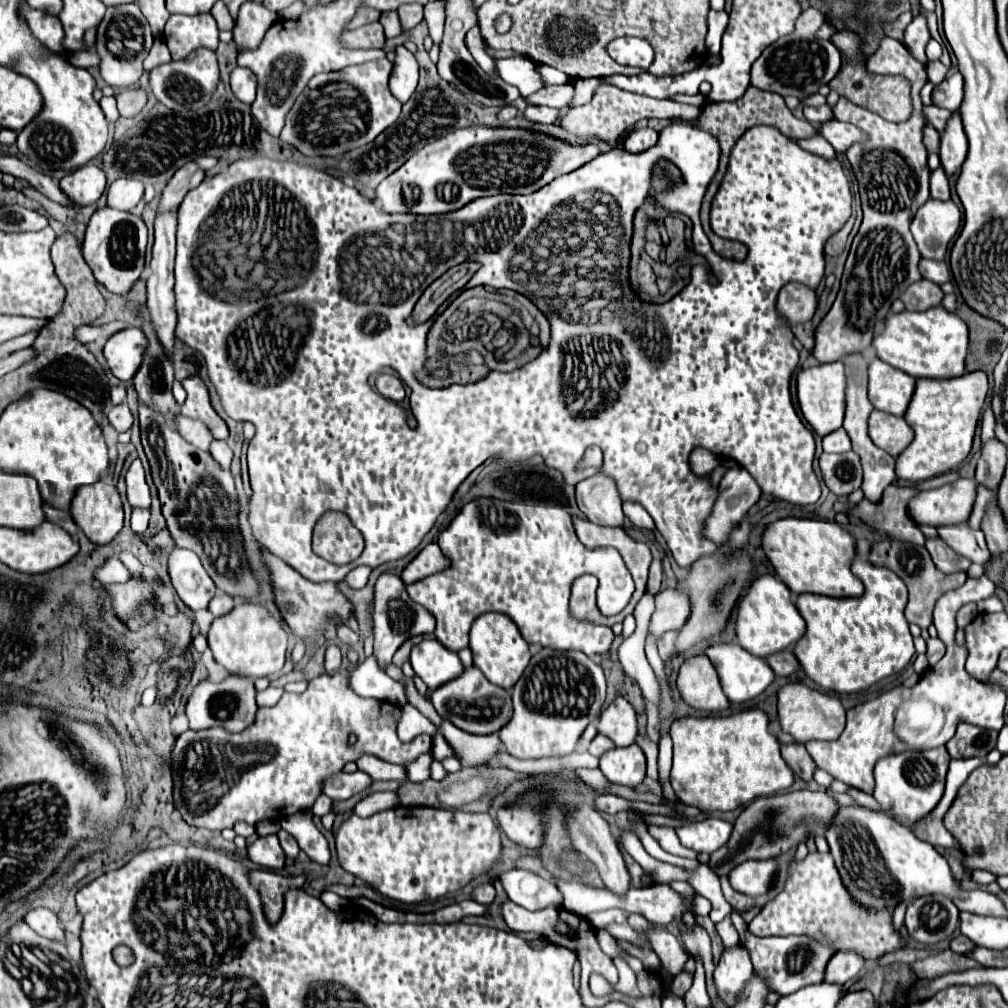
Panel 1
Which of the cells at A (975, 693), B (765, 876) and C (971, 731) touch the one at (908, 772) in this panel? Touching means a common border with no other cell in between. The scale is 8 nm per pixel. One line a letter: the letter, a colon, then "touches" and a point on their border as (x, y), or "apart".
A: touches (899, 752)
B: apart
C: touches (948, 752)

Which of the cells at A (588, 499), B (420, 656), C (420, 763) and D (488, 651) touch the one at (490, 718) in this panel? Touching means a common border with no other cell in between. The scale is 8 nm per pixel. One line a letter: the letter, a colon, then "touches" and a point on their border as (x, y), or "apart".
A: apart
B: touches (448, 681)
C: apart
D: touches (490, 681)

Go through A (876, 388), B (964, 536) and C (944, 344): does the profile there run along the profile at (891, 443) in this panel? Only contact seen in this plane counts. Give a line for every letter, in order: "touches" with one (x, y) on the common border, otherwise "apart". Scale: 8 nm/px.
A: touches (889, 413)
B: apart
C: apart

